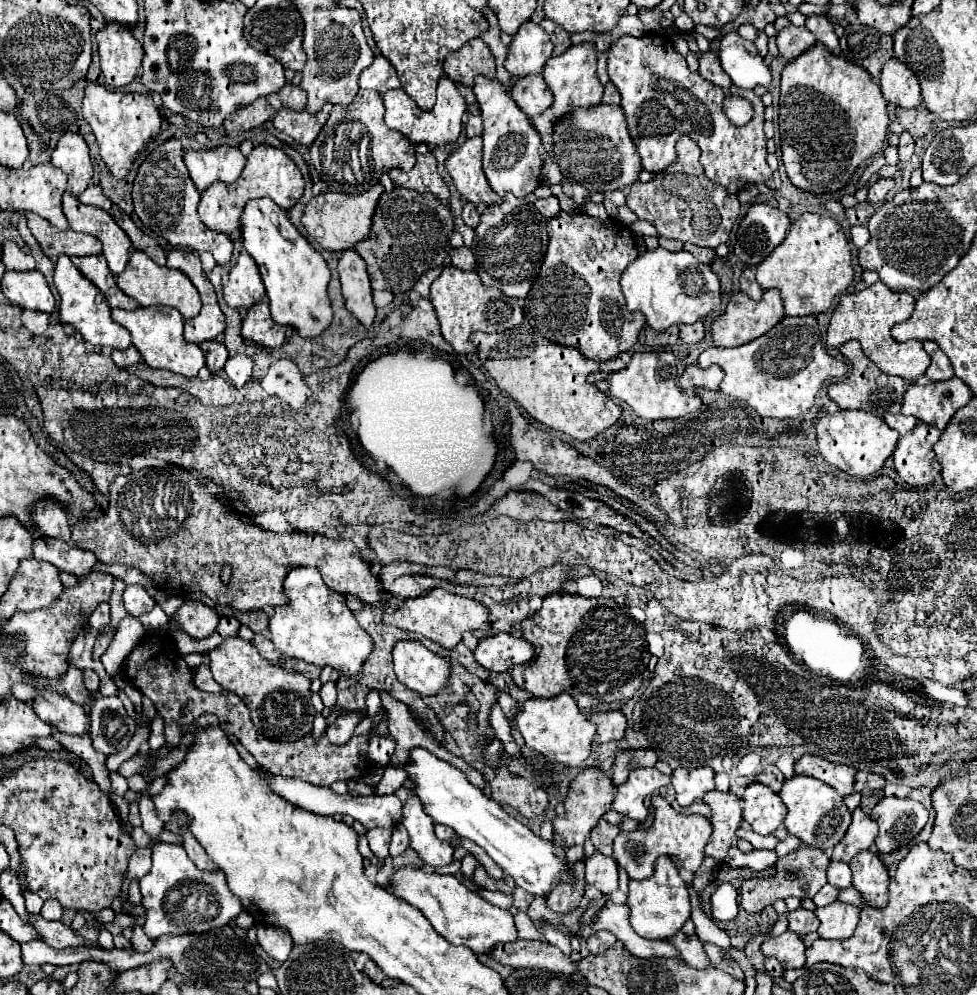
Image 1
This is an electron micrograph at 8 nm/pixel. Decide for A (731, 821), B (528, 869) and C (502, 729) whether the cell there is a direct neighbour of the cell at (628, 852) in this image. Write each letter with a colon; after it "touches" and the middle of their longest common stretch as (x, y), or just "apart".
A: touches (708, 839)
B: apart
C: apart

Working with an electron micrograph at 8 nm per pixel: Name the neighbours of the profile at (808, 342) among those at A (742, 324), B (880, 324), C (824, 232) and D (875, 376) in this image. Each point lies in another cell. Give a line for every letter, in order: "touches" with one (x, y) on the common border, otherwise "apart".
A: touches (752, 339)
B: touches (823, 341)
C: touches (800, 315)
D: touches (844, 375)

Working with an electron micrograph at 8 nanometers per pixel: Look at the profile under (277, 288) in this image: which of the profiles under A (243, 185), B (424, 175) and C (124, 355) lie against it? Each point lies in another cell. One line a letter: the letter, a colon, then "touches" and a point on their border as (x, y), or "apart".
A: touches (255, 198)
B: apart
C: apart

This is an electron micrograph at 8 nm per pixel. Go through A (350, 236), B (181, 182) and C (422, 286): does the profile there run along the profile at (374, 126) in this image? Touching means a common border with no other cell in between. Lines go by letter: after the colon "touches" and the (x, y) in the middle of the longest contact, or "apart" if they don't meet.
A: touches (352, 193)
B: apart
C: apart

